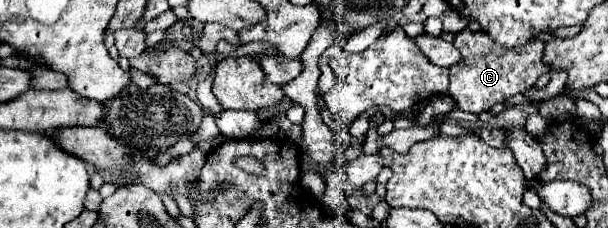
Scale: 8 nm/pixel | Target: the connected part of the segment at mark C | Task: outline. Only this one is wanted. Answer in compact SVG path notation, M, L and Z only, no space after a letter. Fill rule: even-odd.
M469 28L455 34L455 48L461 52L461 60L449 68L449 96L455 98L455 104L465 112L489 110L493 104L505 102L507 98L521 94L537 82L537 78L549 68L541 62L543 42L527 42L519 48L499 46L485 32L471 32Z

